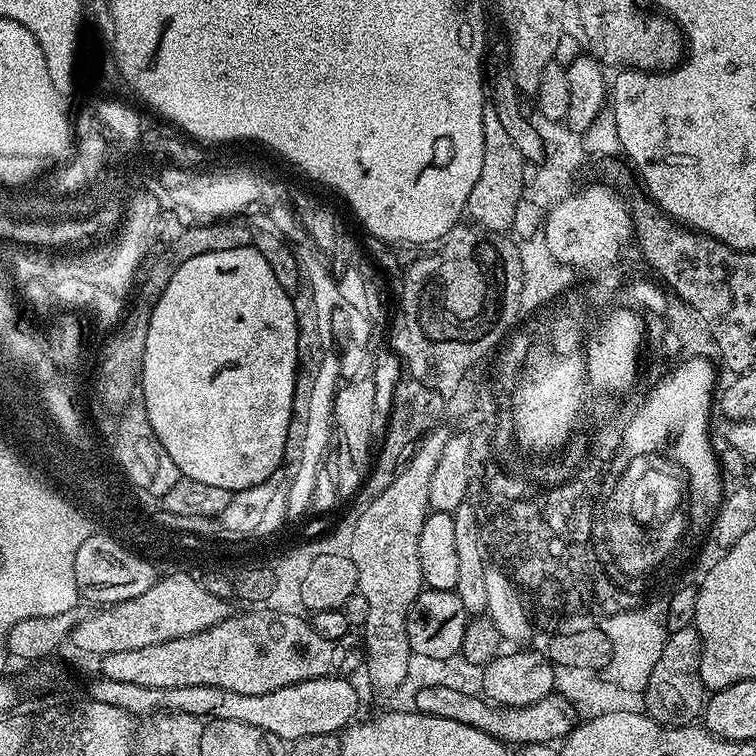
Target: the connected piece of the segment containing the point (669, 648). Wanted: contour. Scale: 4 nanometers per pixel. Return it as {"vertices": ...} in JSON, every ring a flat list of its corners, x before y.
{"vertices":[[695,627,668,632,662,654,654,670,650,670,648,685,643,690,647,715,670,728,687,728,701,719,706,703,706,689,700,673,702,646]]}

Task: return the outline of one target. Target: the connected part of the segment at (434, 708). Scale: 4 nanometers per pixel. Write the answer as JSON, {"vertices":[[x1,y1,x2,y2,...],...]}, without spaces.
{"vertices":[[432,684,422,687,415,694,413,707,425,716,450,718,451,721,474,726,475,729,482,730,483,733,488,733,510,746,559,741,571,732,576,722,575,707,558,692,552,693,538,703,532,703,529,707,505,708,485,701,481,695,474,696,448,684]]}

